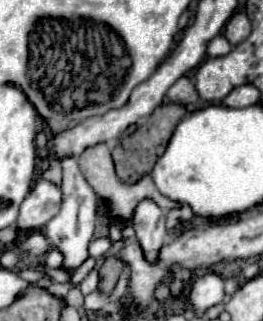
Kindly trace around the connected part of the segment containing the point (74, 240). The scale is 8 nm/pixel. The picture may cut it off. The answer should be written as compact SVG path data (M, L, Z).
M66 158L62 160L62 172L64 172L64 182L62 182L62 208L60 212L44 226L46 238L50 240L50 246L54 246L62 254L62 264L54 270L52 280L54 282L70 282L70 274L88 258L88 244L94 234L94 222L98 214L98 198L96 192L90 188L86 182L84 174L78 168L76 158Z

